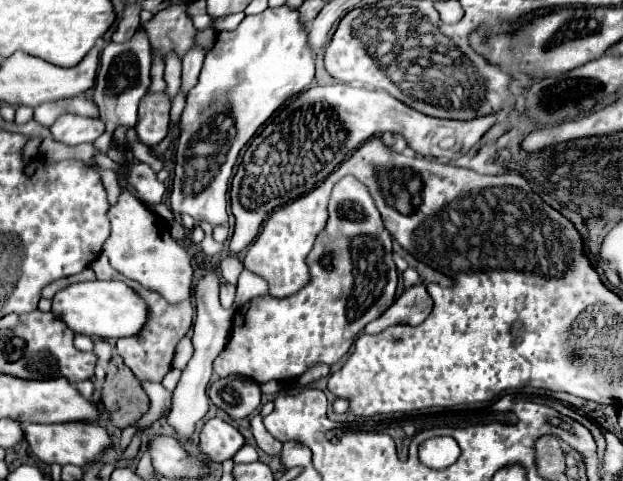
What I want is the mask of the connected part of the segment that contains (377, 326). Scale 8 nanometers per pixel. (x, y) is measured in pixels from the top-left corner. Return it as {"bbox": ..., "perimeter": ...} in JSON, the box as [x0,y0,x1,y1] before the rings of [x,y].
{"bbox":[363,283,431,335],"perimeter":[[[417,283],[413,287],[407,287],[401,297],[391,305],[389,311],[385,311],[379,319],[371,321],[363,331],[369,335],[375,335],[391,325],[405,323],[405,325],[419,325],[423,323],[431,313],[431,295],[427,293],[427,287],[423,283]]]}

